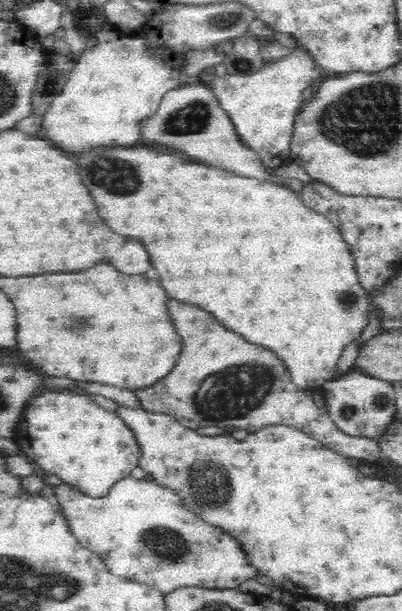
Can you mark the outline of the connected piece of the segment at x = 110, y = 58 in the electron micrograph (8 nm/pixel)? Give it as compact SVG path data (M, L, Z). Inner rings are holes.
M112 28L98 30L86 37L84 52L67 75L64 90L50 102L46 114L42 116L44 136L52 140L56 148L70 154L86 154L98 148L132 146L140 138L140 120L156 112L168 90L181 86L180 75L183 73L182 59L172 57L168 62L162 62L164 57L148 48L146 39L144 35L138 34L128 35L126 38L120 31Z

